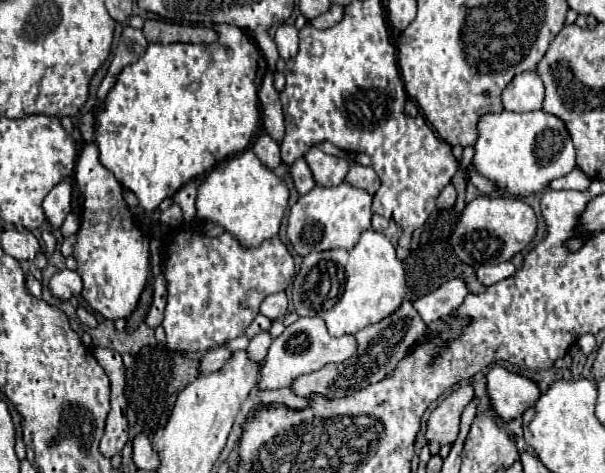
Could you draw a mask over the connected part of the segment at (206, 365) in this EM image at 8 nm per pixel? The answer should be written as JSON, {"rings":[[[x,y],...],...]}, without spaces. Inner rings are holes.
{"rings":[[[222,346],[204,352],[200,358],[200,374],[210,374],[210,372],[220,370],[220,366],[224,366],[224,362],[230,358],[230,354],[232,352],[228,348],[222,348]]]}

